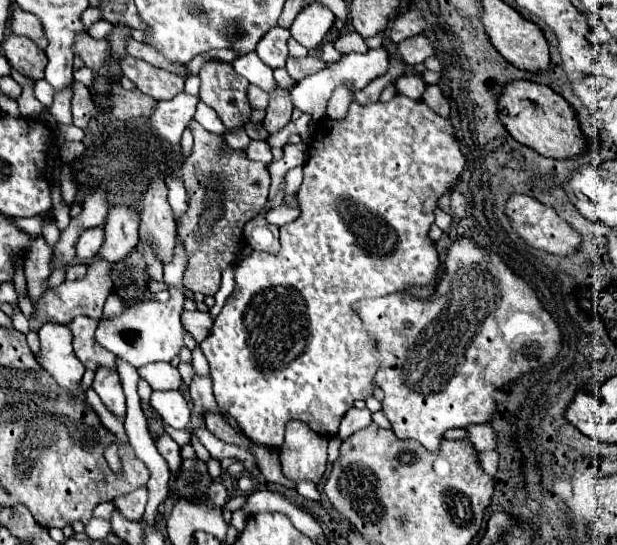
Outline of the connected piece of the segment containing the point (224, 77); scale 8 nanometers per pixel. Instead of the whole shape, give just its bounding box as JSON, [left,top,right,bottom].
[201,59,251,131]

